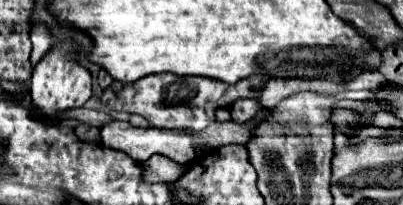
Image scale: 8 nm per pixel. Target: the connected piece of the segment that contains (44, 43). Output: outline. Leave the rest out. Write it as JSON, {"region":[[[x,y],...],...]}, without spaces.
{"region":[[[40,23],[32,28],[30,40],[32,42],[30,61],[32,68],[34,68],[38,61],[40,61],[44,54],[50,49],[53,37],[45,25]]]}

